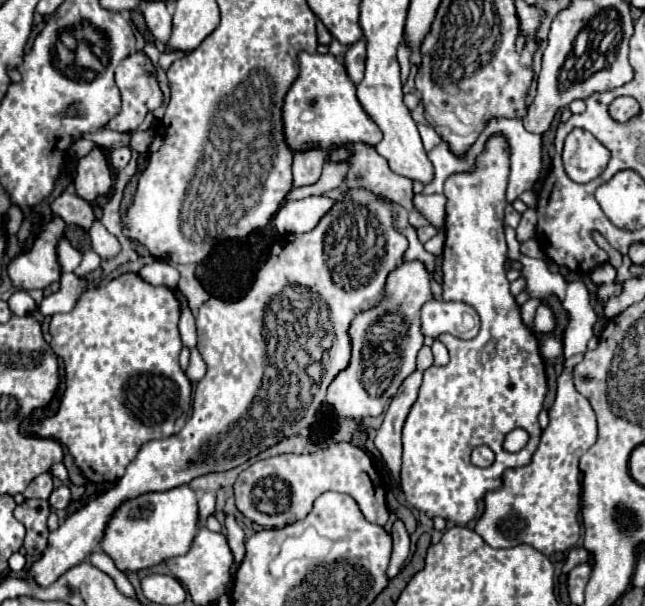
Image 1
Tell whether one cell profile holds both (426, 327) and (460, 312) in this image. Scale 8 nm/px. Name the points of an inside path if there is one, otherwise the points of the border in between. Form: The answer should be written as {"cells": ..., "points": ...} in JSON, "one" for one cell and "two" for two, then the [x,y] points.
{"cells":"one","points":[[453,316]]}

